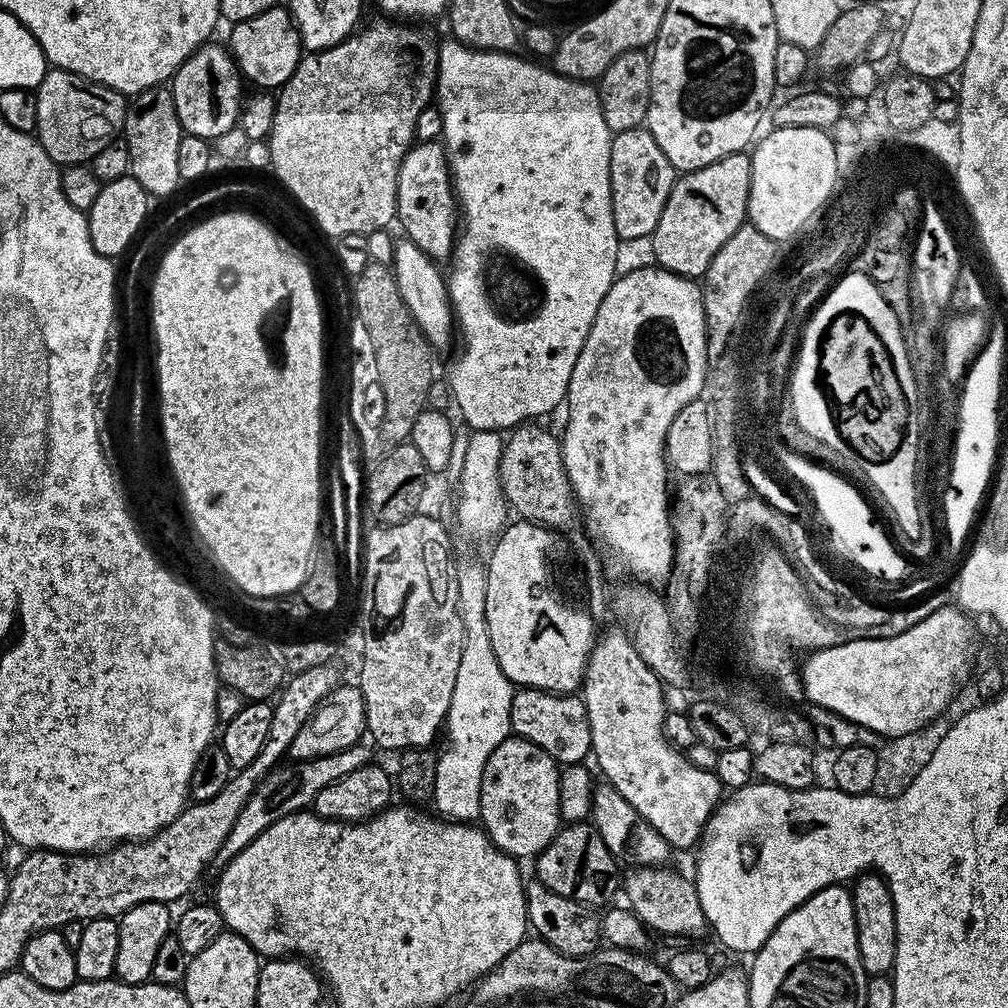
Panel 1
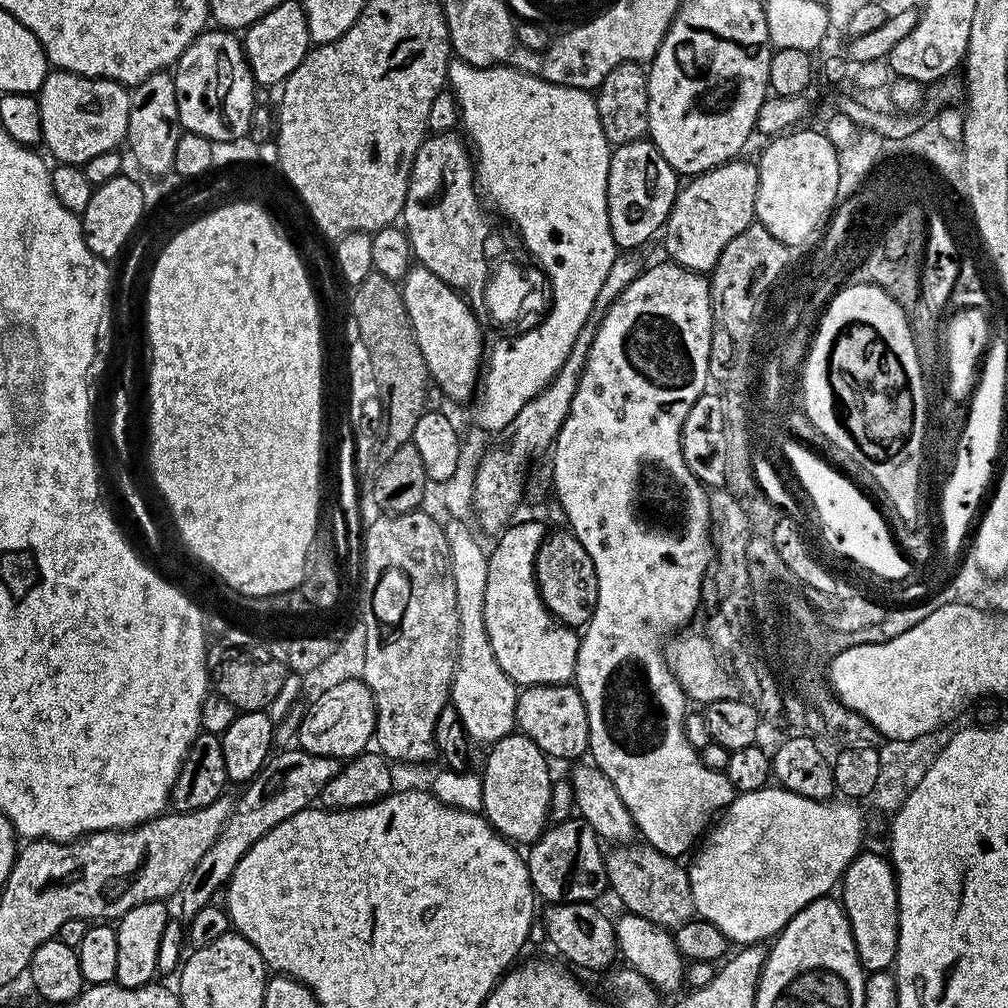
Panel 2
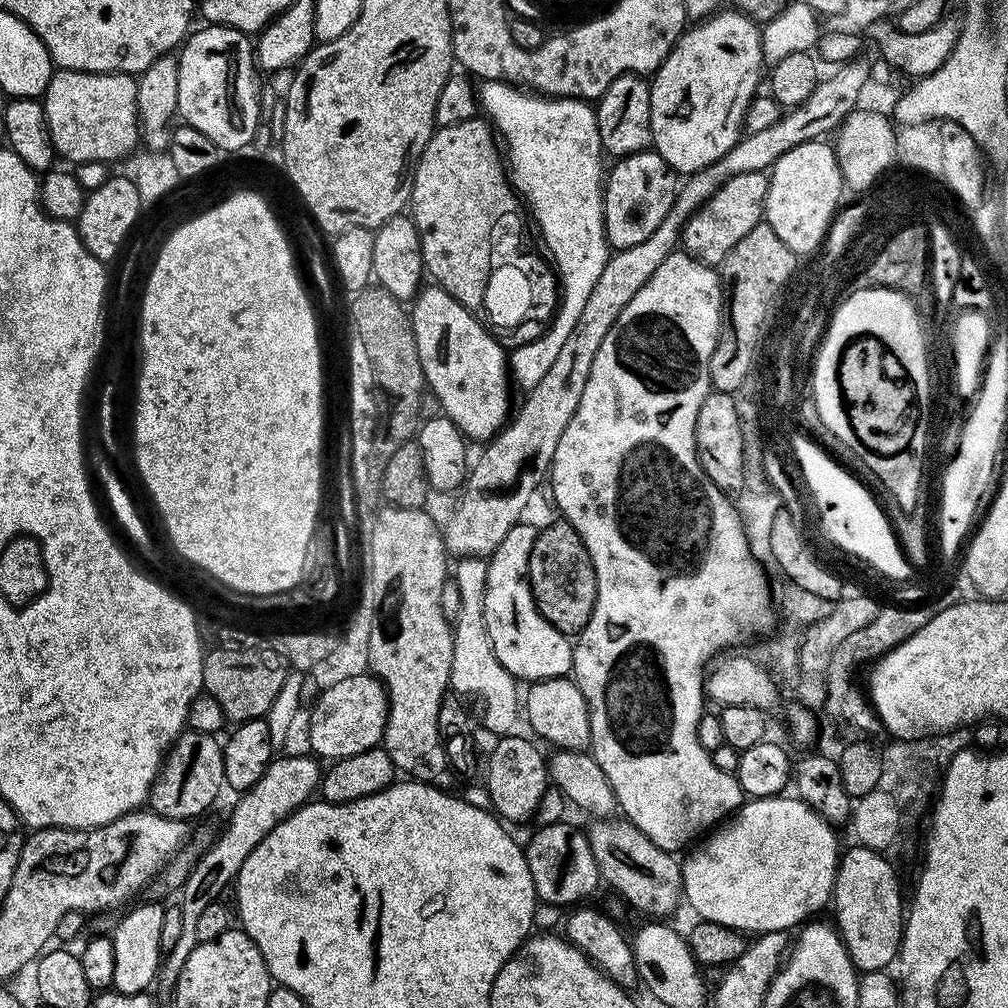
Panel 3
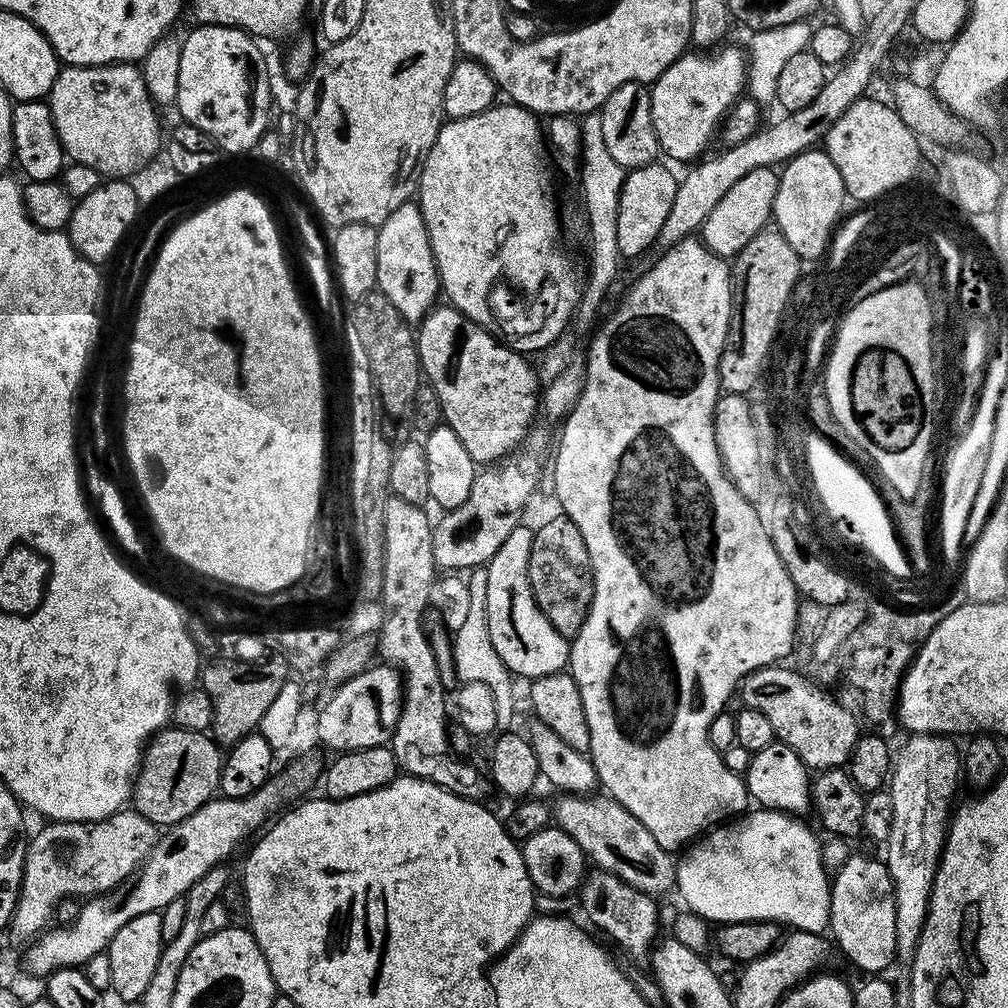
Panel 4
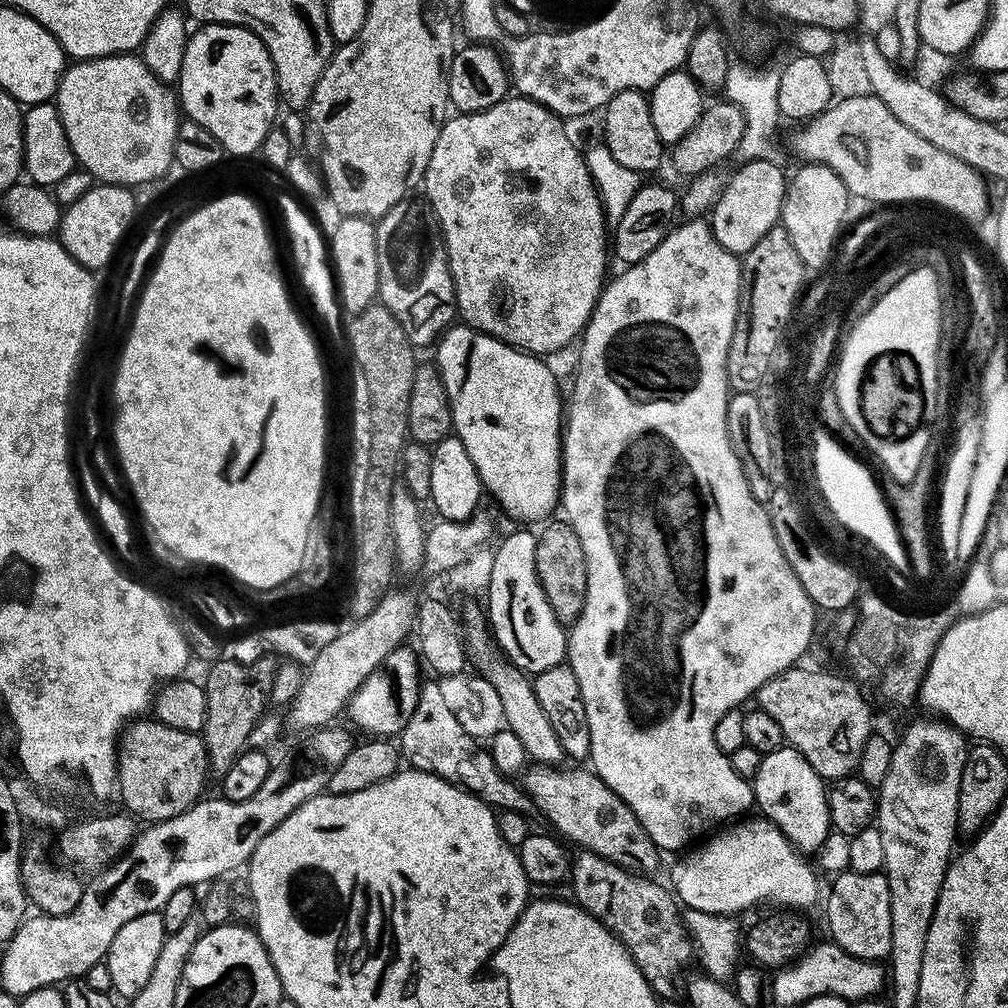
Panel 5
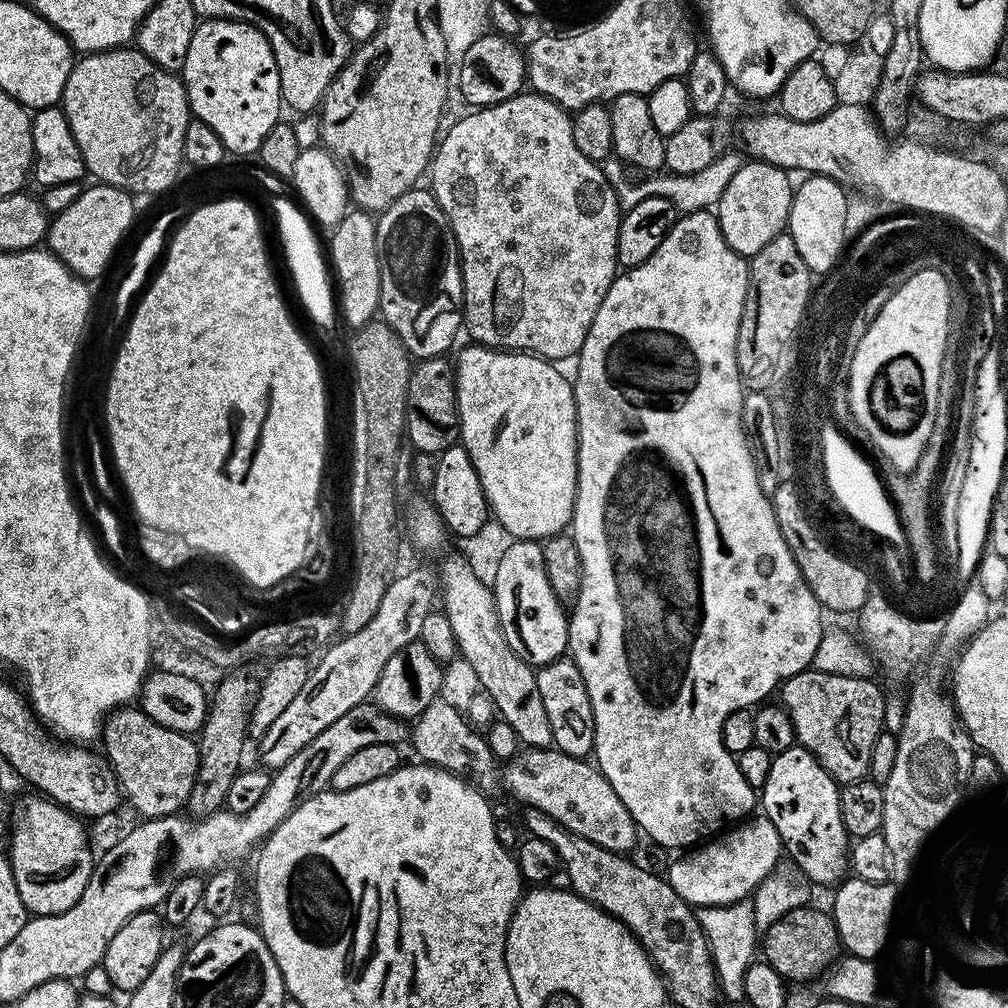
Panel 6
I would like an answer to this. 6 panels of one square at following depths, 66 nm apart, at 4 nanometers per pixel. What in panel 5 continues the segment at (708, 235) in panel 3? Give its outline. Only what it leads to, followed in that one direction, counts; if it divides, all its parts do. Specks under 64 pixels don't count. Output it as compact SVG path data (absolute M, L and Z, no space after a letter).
M748 160L733 176L727 177L722 194L718 202L712 207L710 223L714 238L718 238L720 245L730 250L738 257L743 257L750 246L756 245L766 234L766 230L777 227L781 223L780 215L784 209L784 189L786 187L786 172L779 168L772 160Z

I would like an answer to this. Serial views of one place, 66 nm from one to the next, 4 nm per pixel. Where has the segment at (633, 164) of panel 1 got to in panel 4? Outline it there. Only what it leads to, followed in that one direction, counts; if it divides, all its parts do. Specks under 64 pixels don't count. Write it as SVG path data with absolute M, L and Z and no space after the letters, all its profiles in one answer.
M655 162L629 171L625 175L617 216L618 250L621 257L640 256L648 247L651 249L662 230L662 222L666 222L666 214L670 214L678 176L670 169L663 168L661 164Z

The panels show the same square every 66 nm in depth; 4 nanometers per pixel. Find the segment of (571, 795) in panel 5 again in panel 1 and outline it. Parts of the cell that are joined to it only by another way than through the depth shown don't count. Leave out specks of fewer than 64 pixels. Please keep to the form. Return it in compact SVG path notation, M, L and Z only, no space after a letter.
M636 866L625 871L622 876L622 896L628 899L627 907L653 933L661 932L664 936L698 936L707 933L707 920L702 913L695 881L670 869L668 866Z

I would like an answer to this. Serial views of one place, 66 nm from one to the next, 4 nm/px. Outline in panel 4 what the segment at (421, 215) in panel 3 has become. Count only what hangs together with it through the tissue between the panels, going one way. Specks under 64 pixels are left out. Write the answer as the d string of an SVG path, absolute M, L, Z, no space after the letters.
M511 102L497 103L470 118L445 119L438 138L434 138L434 146L424 155L418 185L420 213L430 234L430 250L434 250L443 295L448 295L447 303L457 308L471 324L487 332L496 328L496 316L492 316L492 308L488 308L488 288L492 288L492 280L500 276L500 268L504 268L508 280L520 280L520 284L528 284L528 288L536 288L544 276L556 284L556 296L560 296L560 300L556 300L552 320L544 324L544 332L540 332L532 344L513 346L512 351L521 354L536 354L545 346L555 344L569 327L582 291L581 281L576 281L576 268L560 245L560 216L552 197L552 176L547 162L540 157L543 144L546 144L546 136L536 113Z

